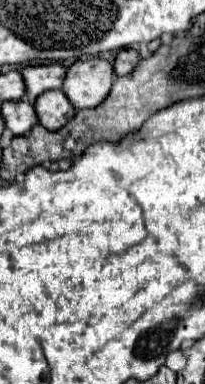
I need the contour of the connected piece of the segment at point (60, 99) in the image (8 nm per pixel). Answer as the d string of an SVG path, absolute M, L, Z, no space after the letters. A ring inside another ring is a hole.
M53 89L37 97L35 113L43 127L47 127L49 131L55 131L55 129L61 129L69 119L73 119L75 107L69 103L69 99L61 89Z

